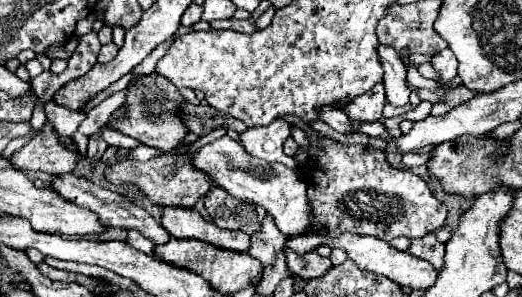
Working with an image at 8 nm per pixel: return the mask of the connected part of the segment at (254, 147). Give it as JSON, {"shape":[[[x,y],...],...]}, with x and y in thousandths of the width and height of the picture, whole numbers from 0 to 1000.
{"shape":[[[529,401],[510,428],[471,434],[460,455],[460,475],[483,529],[498,529],[511,549],[540,549],[550,562],[573,572],[567,539],[540,515],[540,488],[552,468],[552,455],[556,455],[556,421],[540,401]]]}

